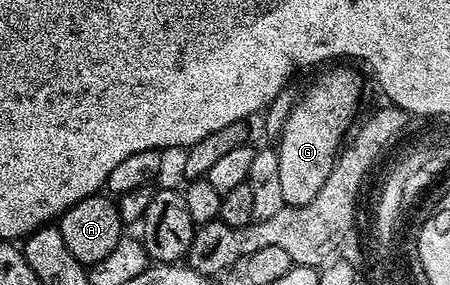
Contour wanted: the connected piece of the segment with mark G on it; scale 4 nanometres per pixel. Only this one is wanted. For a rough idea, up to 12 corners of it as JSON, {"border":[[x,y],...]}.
{"border":[[332,66],[278,137],[287,207],[322,190],[364,84]]}

